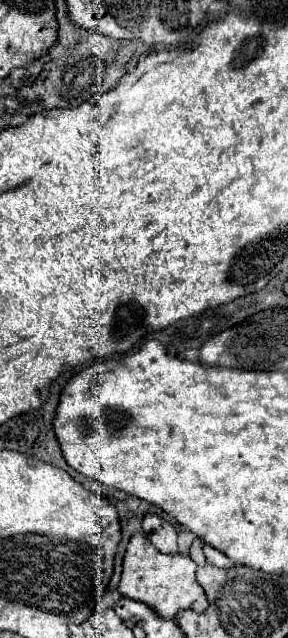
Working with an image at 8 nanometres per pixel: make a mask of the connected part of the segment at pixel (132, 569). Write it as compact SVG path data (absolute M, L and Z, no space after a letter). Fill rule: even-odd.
M135 533L129 539L129 545L123 557L119 593L123 597L151 605L165 619L173 619L175 613L181 609L193 609L197 613L203 613L203 609L207 609L207 597L203 593L203 587L197 585L195 581L195 569L197 565L191 561L191 557L185 557L179 553L163 555L151 545L151 541L147 541L143 533Z

